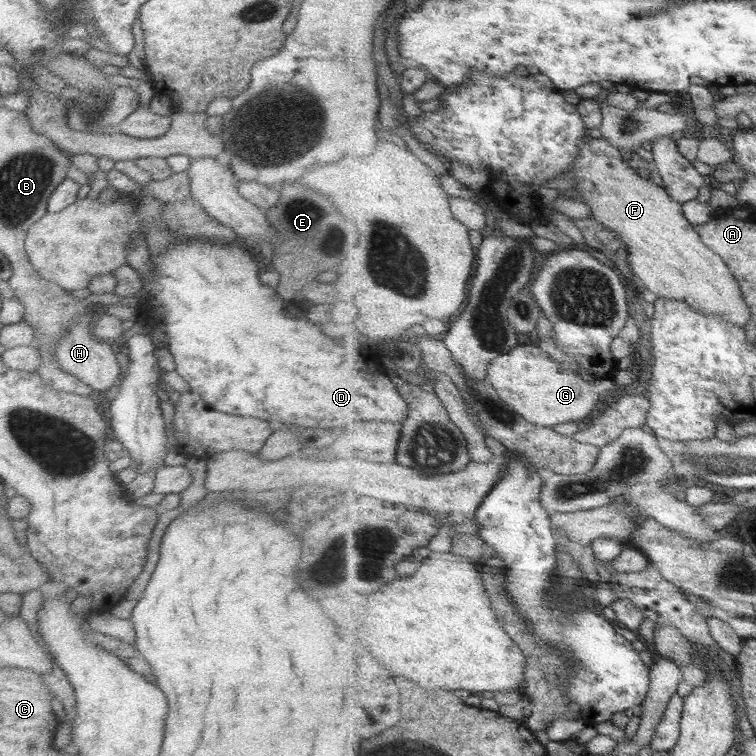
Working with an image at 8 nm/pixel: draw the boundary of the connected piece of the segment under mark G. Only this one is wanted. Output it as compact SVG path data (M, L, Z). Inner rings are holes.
M518 346L514 351L498 357L489 366L488 381L500 392L500 396L512 404L530 422L554 427L563 422L580 423L596 408L602 408L606 396L617 387L615 380L595 380L593 385L576 373L564 370L552 360L550 353L542 352L538 346Z

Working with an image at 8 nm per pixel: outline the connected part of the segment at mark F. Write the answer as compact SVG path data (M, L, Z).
M590 137L582 145L582 154L567 177L574 180L576 185L574 189L578 190L579 196L594 210L592 217L600 220L606 228L618 232L622 240L626 240L627 247L630 248L630 264L644 286L660 297L686 301L705 316L722 316L731 324L743 328L750 327L753 312L742 290L741 281L734 276L733 269L722 256L705 243L701 232L698 232L696 226L684 216L682 202L674 200L667 187L658 186L638 174L630 163L624 161L624 154L620 152L618 146L610 144L610 140L606 138Z

